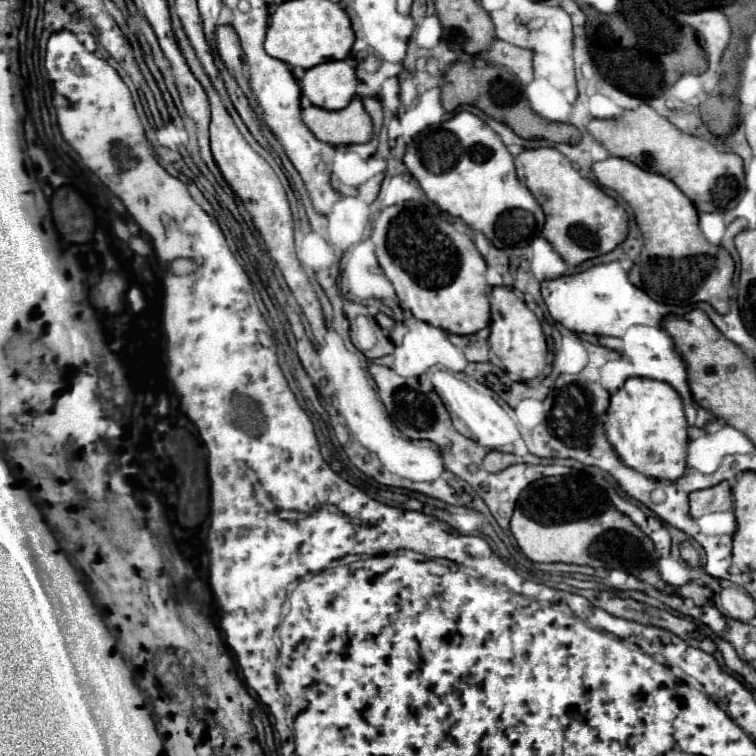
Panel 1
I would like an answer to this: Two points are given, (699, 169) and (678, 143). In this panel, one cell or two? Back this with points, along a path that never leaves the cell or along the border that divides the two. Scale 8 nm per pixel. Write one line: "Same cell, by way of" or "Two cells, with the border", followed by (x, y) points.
Same cell, by way of (693, 156)

